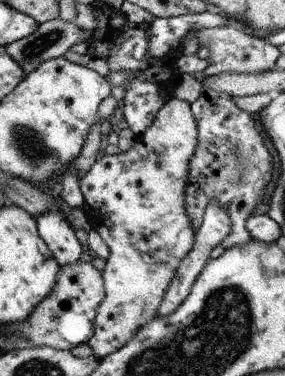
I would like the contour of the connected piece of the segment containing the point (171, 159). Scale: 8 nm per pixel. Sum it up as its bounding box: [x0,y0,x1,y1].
[79,96,198,360]

